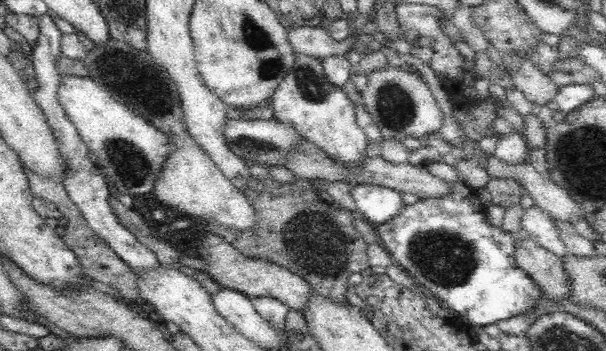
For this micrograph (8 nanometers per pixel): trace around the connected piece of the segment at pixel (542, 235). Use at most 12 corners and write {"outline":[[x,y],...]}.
{"outline":[[534,205],[520,225],[537,245],[560,258],[567,255],[555,220]]}

